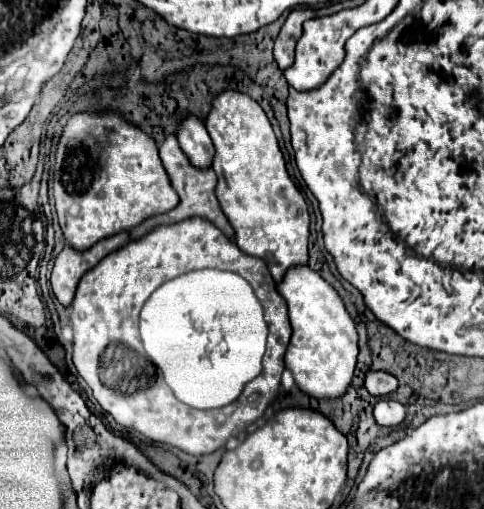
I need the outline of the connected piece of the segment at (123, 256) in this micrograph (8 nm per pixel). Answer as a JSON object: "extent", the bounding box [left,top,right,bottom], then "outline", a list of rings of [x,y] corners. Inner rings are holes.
{"extent":[70,217,292,457],"outline":[[[192,217],[180,221],[178,225],[160,225],[146,237],[118,249],[118,253],[110,253],[106,261],[100,261],[94,269],[90,269],[90,273],[86,273],[86,277],[82,277],[70,319],[74,329],[74,365],[92,387],[94,399],[100,407],[122,427],[136,429],[150,441],[178,447],[196,457],[218,451],[232,435],[238,437],[248,425],[264,415],[266,407],[278,393],[280,375],[286,369],[284,353],[292,335],[286,301],[276,291],[276,283],[266,263],[258,257],[242,253],[236,243],[232,243],[218,227],[202,217]],[[204,267],[226,269],[246,277],[258,293],[258,299],[266,309],[266,323],[270,325],[262,377],[252,381],[234,405],[212,411],[182,405],[146,357],[138,337],[138,313],[154,289],[168,279]]]}

